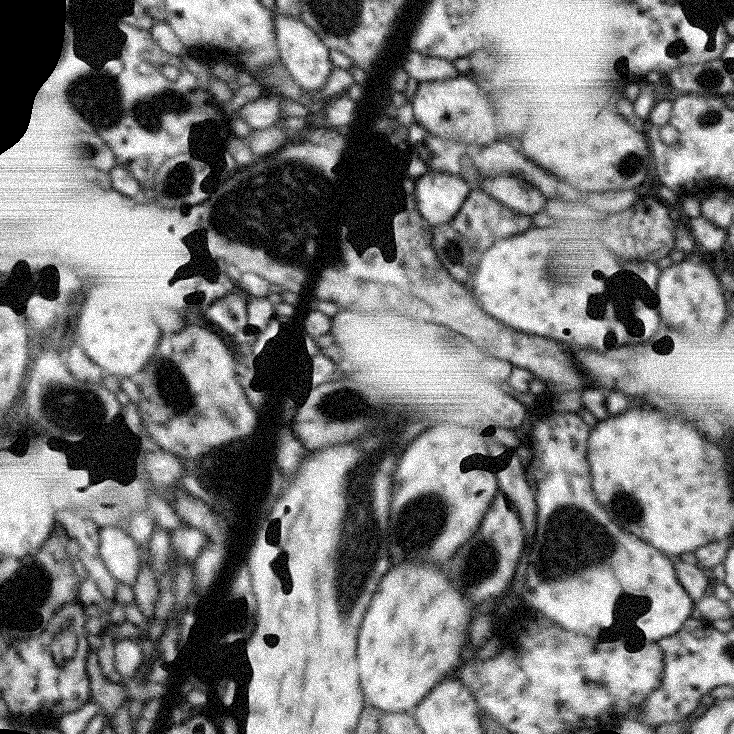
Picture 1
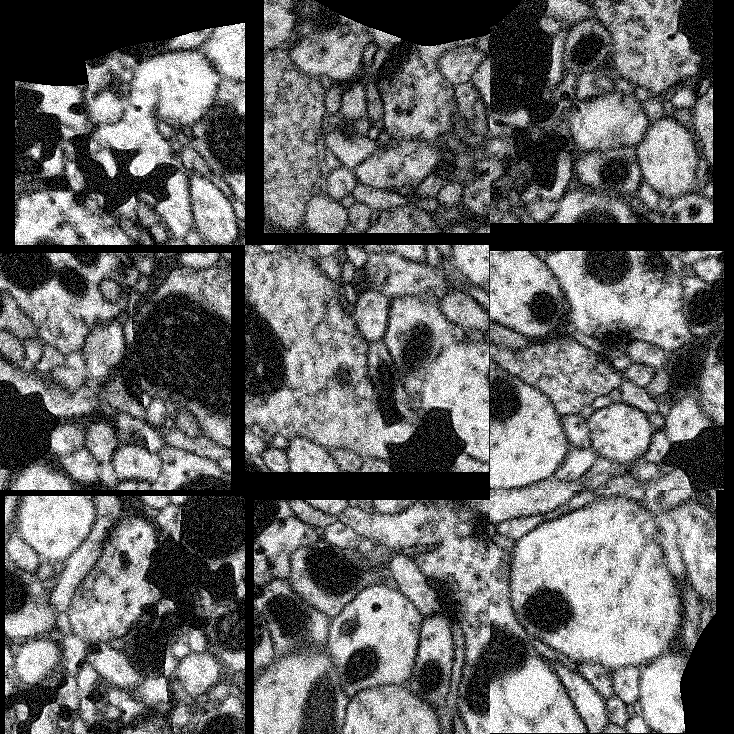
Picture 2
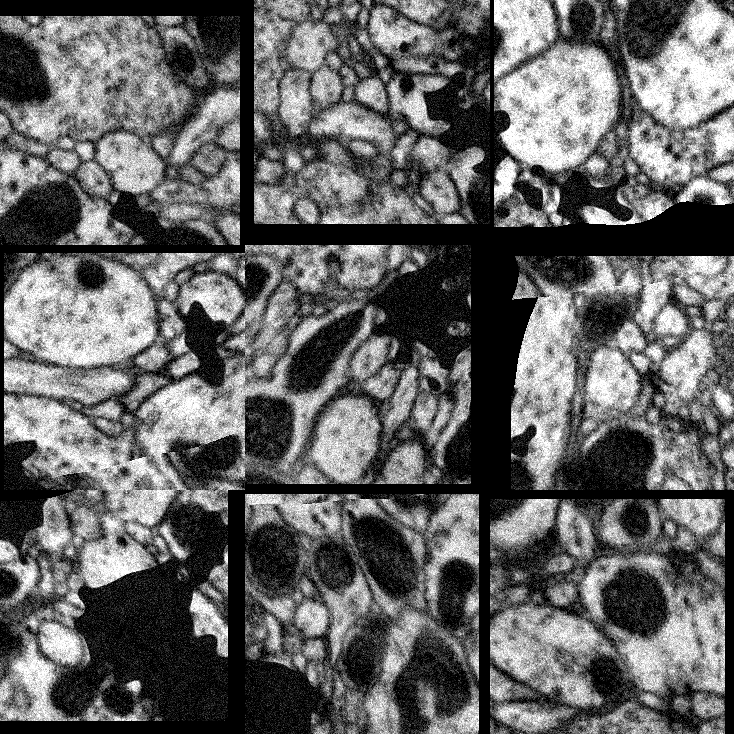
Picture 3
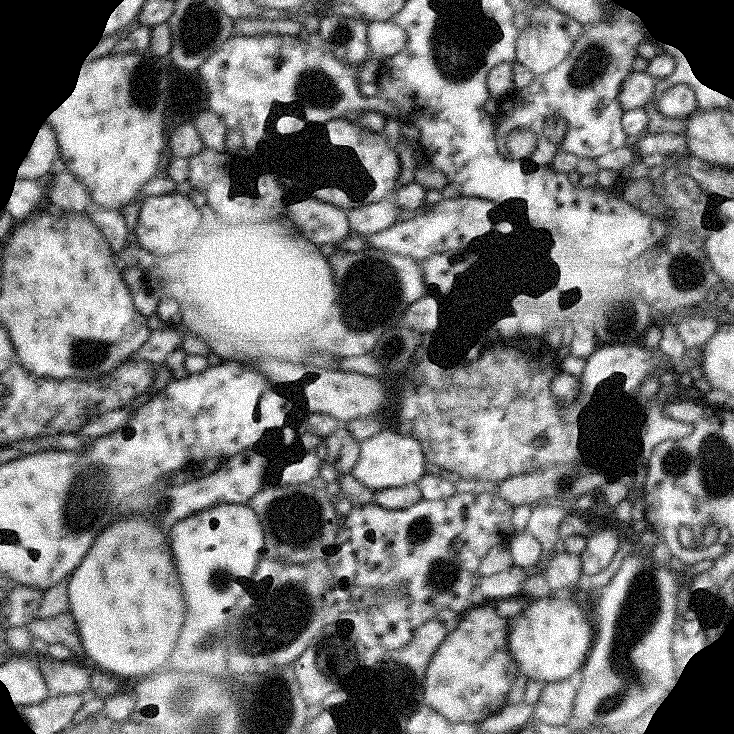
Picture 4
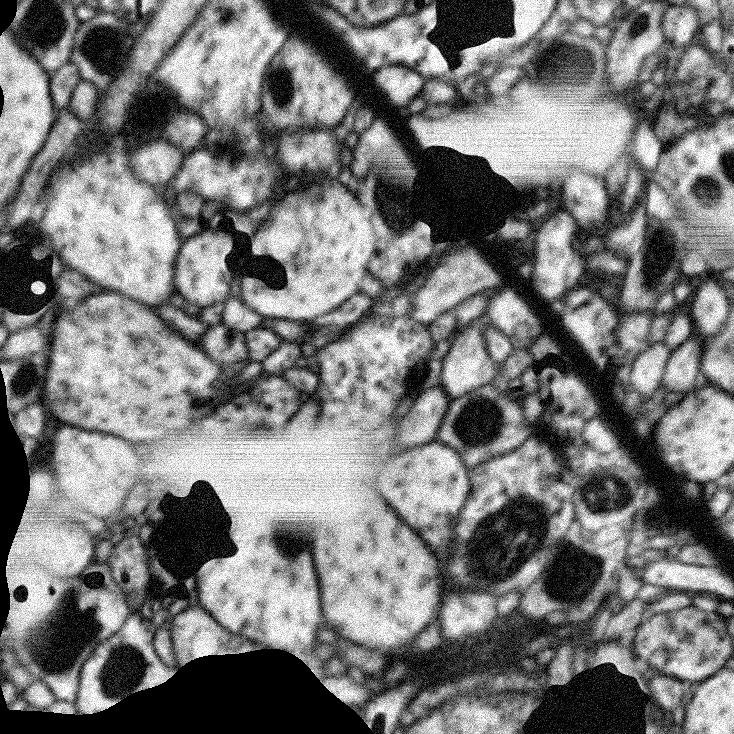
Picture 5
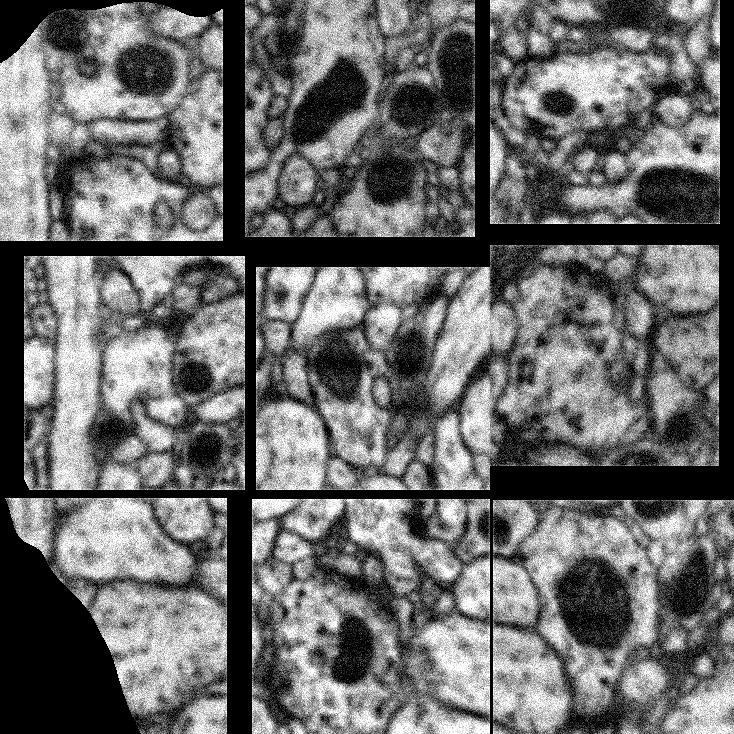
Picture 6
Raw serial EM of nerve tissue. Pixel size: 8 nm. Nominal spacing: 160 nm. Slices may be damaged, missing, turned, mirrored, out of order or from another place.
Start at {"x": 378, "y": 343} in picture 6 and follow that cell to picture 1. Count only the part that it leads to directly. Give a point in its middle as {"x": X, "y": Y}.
{"x": 438, "y": 199}

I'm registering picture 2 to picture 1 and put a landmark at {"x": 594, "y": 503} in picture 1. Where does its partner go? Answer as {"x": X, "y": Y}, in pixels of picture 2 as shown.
{"x": 500, "y": 616}

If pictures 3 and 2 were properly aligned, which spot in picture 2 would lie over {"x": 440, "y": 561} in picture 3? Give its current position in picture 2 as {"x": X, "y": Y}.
{"x": 346, "y": 644}

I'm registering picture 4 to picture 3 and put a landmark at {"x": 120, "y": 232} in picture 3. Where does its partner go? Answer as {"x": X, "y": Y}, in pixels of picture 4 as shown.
{"x": 359, "y": 521}

